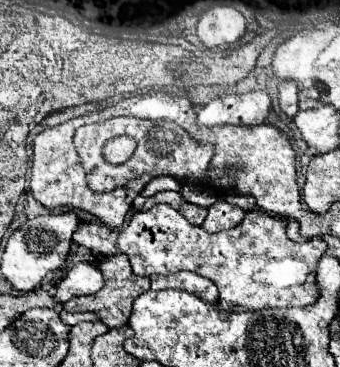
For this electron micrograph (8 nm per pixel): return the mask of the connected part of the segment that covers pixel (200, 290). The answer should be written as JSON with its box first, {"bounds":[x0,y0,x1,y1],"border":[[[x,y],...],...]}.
{"bounds":[151,272,218,303],"border":[[[177,272],[169,276],[151,276],[153,290],[185,290],[201,298],[203,302],[213,303],[218,300],[218,289],[213,282],[193,272]]]}

